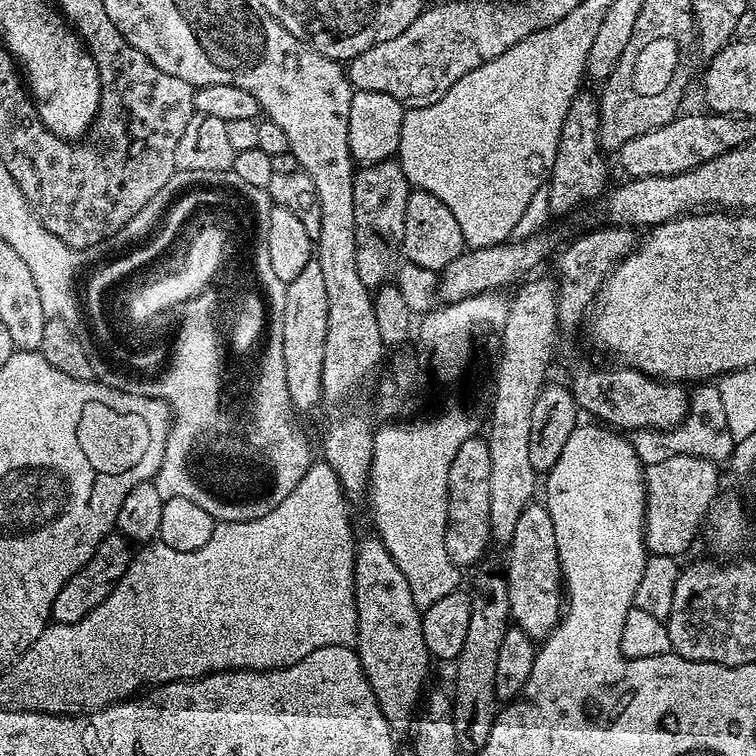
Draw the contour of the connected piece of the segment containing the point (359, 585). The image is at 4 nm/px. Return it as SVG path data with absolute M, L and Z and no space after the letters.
M375 534L360 538L355 550L355 610L357 656L362 662L366 680L374 693L375 701L382 710L383 717L395 735L409 733L414 717L424 694L424 682L428 674L428 662L432 657L424 642L422 630L422 610L414 602L412 587L405 580L393 556L385 548L383 540Z

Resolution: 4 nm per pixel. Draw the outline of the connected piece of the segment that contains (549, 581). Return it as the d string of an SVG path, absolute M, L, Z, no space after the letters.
M543 502L528 504L514 529L514 538L506 546L509 610L515 627L521 628L531 640L543 640L560 625L566 607L566 589L560 574L558 542L554 538L554 518Z

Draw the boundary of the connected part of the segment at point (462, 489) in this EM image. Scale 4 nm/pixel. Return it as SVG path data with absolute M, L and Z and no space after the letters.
M473 434L458 446L458 454L450 462L450 474L446 477L446 519L444 522L444 549L450 562L461 570L467 570L484 556L492 540L490 530L490 446L487 439Z

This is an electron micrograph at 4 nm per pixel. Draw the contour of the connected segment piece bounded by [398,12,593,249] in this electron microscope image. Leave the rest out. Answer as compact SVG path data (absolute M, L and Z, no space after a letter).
M573 12L566 14L566 18L554 22L548 28L538 30L527 36L522 42L518 42L510 50L506 50L506 54L502 54L498 58L478 66L478 70L470 70L470 74L458 78L458 82L454 82L454 86L450 86L450 90L438 102L425 108L409 108L405 111L398 153L400 169L406 174L408 183L413 189L426 190L442 202L446 202L446 206L452 211L454 218L458 221L458 226L462 229L462 238L469 249L505 243L510 236L508 228L519 226L520 219L527 214L528 207L531 206L532 199L536 196L536 192L532 188L543 189L545 187L558 150L558 138L562 134L562 118L566 118L566 114L570 110L570 102L575 98L576 93L581 91L582 84L580 82L585 81L586 78L585 67L593 35L588 30L586 33L577 18Z

